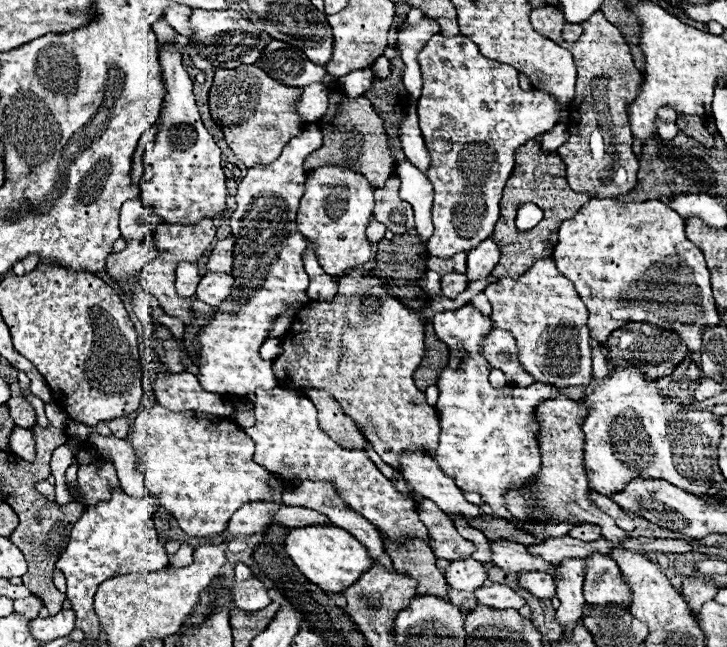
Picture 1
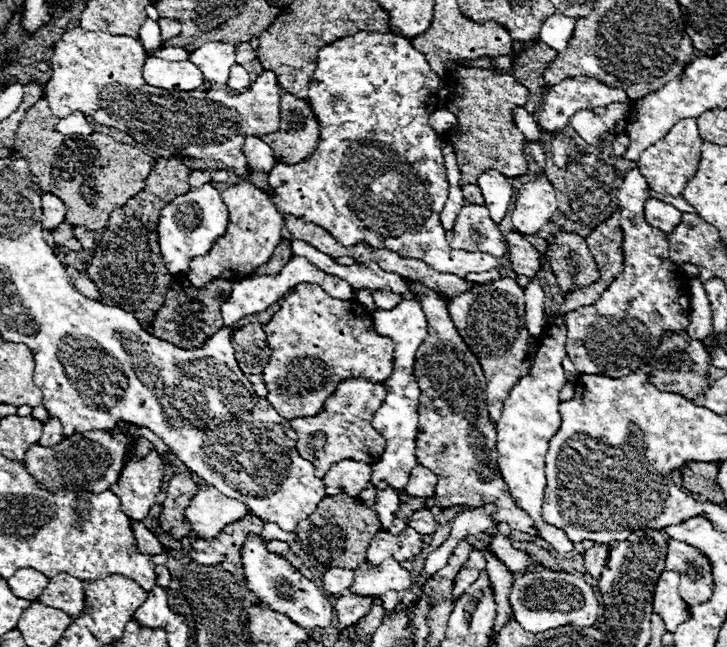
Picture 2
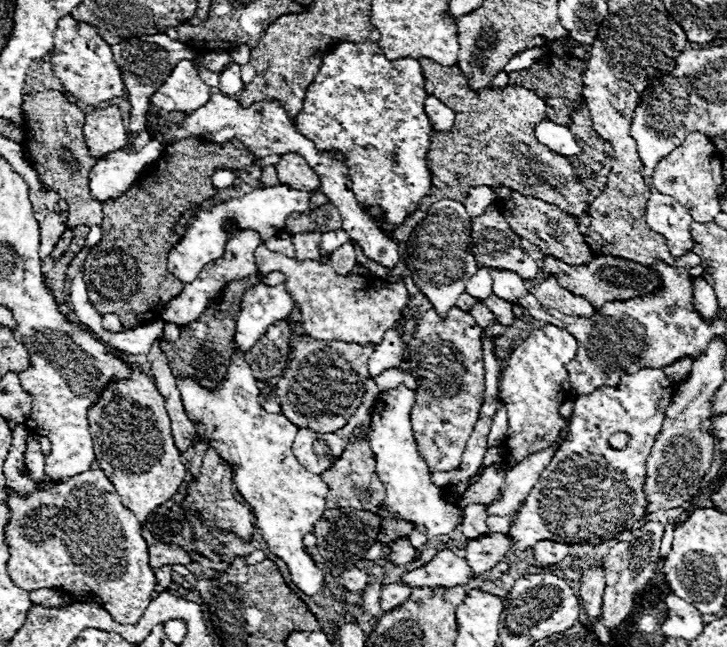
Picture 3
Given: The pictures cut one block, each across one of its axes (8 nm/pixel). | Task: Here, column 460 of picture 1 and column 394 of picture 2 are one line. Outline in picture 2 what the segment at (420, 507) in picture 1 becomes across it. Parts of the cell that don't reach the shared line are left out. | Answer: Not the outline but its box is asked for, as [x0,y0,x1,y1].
[366,528,422,566]

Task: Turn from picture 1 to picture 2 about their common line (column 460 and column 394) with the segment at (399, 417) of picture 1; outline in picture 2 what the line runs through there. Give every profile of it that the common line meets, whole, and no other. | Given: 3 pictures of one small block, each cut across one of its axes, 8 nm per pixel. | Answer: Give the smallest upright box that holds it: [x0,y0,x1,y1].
[374,292,402,310]

